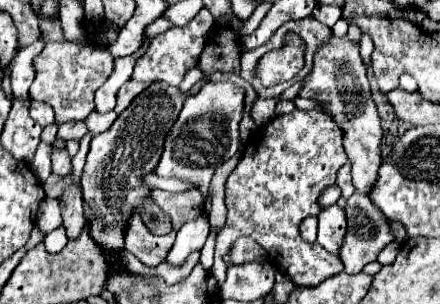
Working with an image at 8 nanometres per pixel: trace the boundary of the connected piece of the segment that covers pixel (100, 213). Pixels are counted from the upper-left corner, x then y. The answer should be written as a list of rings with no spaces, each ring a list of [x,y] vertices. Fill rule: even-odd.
[[[157,81],[131,101],[131,105],[115,119],[109,131],[95,135],[91,141],[87,163],[81,175],[83,201],[93,211],[93,217],[87,223],[91,239],[103,249],[103,253],[107,253],[107,257],[111,257],[111,261],[117,261],[119,253],[123,251],[123,231],[127,231],[127,221],[135,209],[151,233],[165,235],[172,229],[170,217],[149,199],[151,187],[143,183],[143,177],[155,173],[155,165],[163,155],[163,141],[177,121],[187,97],[189,93],[181,93],[177,87]],[[155,214],[158,215],[156,221],[153,220]]]

